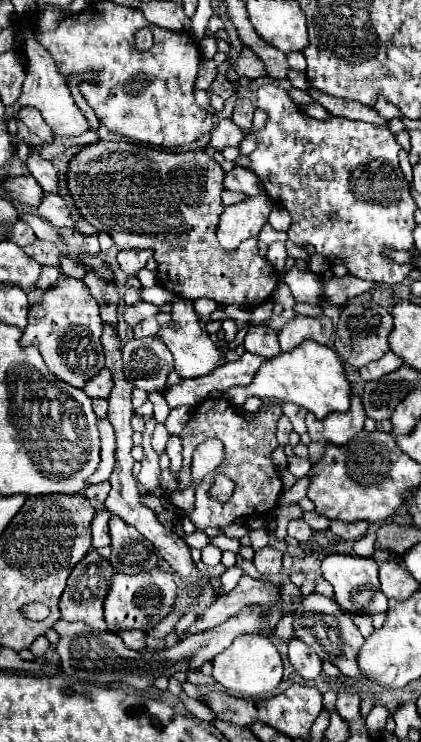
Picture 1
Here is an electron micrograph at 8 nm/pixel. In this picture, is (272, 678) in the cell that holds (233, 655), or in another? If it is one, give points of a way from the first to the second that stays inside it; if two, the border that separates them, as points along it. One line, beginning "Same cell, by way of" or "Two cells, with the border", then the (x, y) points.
Same cell, by way of (252, 665)

